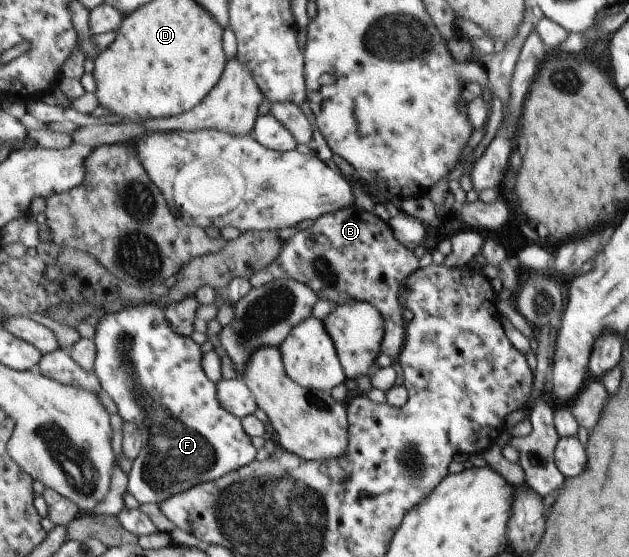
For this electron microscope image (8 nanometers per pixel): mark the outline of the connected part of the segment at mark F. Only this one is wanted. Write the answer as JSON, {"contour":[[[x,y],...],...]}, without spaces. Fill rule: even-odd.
{"contour":[[[146,303],[141,305],[120,305],[115,310],[106,310],[100,315],[98,327],[94,335],[97,346],[97,359],[95,360],[96,374],[101,378],[102,388],[113,400],[118,408],[118,414],[125,420],[131,421],[143,430],[144,446],[141,455],[133,461],[131,472],[128,474],[129,485],[127,492],[139,500],[140,504],[158,504],[171,499],[174,495],[190,490],[195,486],[221,479],[228,473],[235,472],[238,469],[245,468],[246,465],[256,460],[256,447],[252,443],[251,436],[246,433],[242,420],[235,417],[229,410],[218,402],[217,383],[211,381],[202,366],[204,354],[200,345],[189,336],[182,336],[173,327],[169,325],[168,318],[165,317],[164,307],[160,304]]]}

